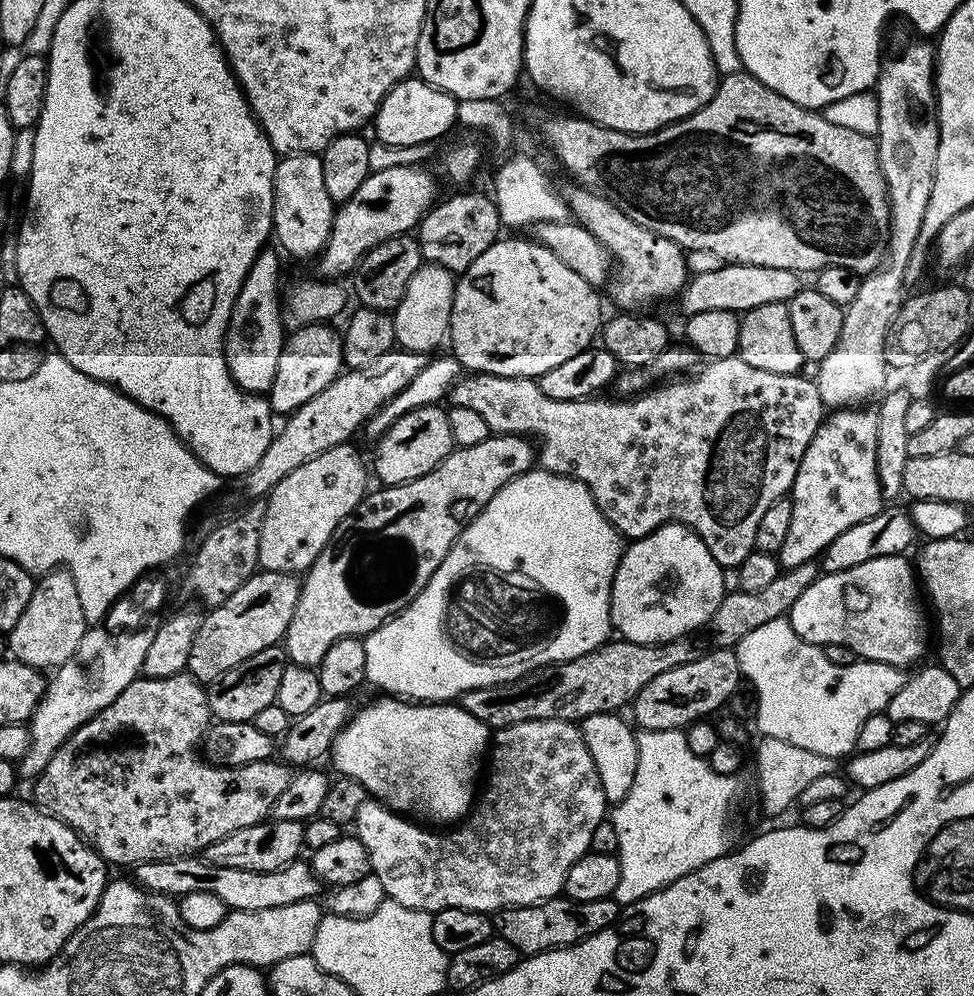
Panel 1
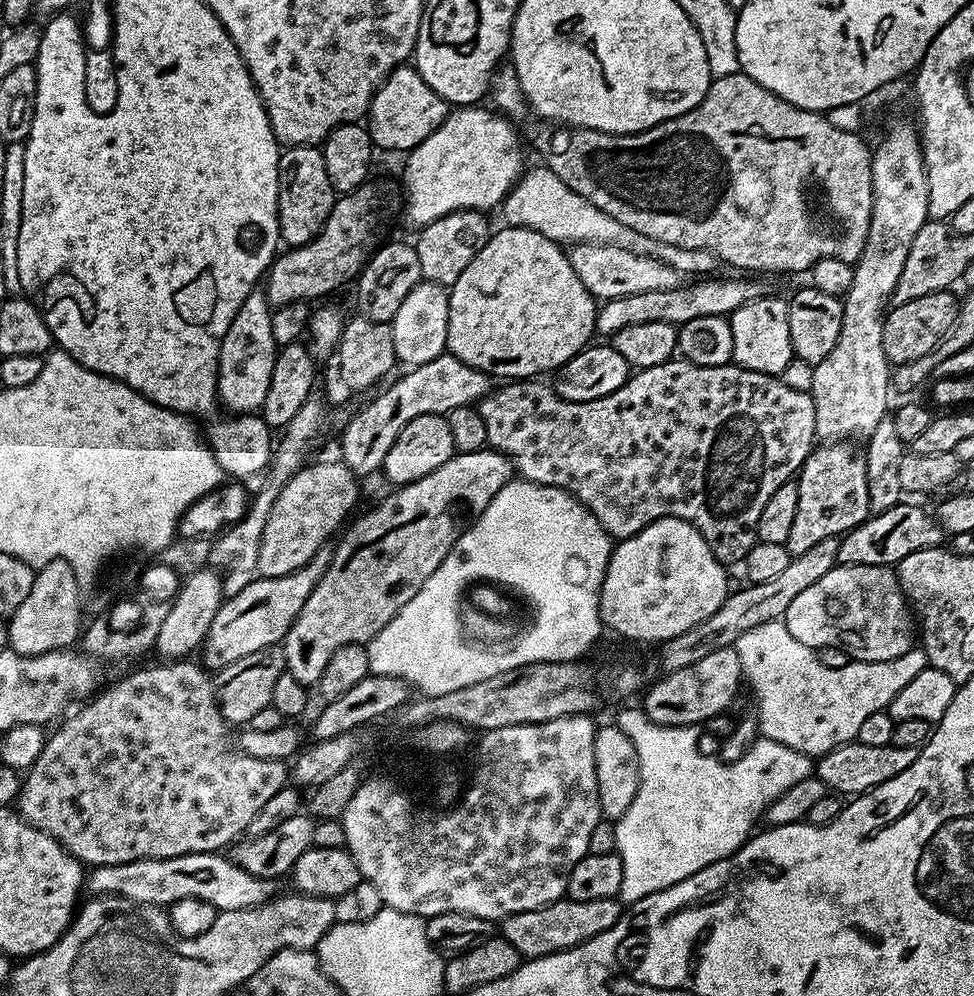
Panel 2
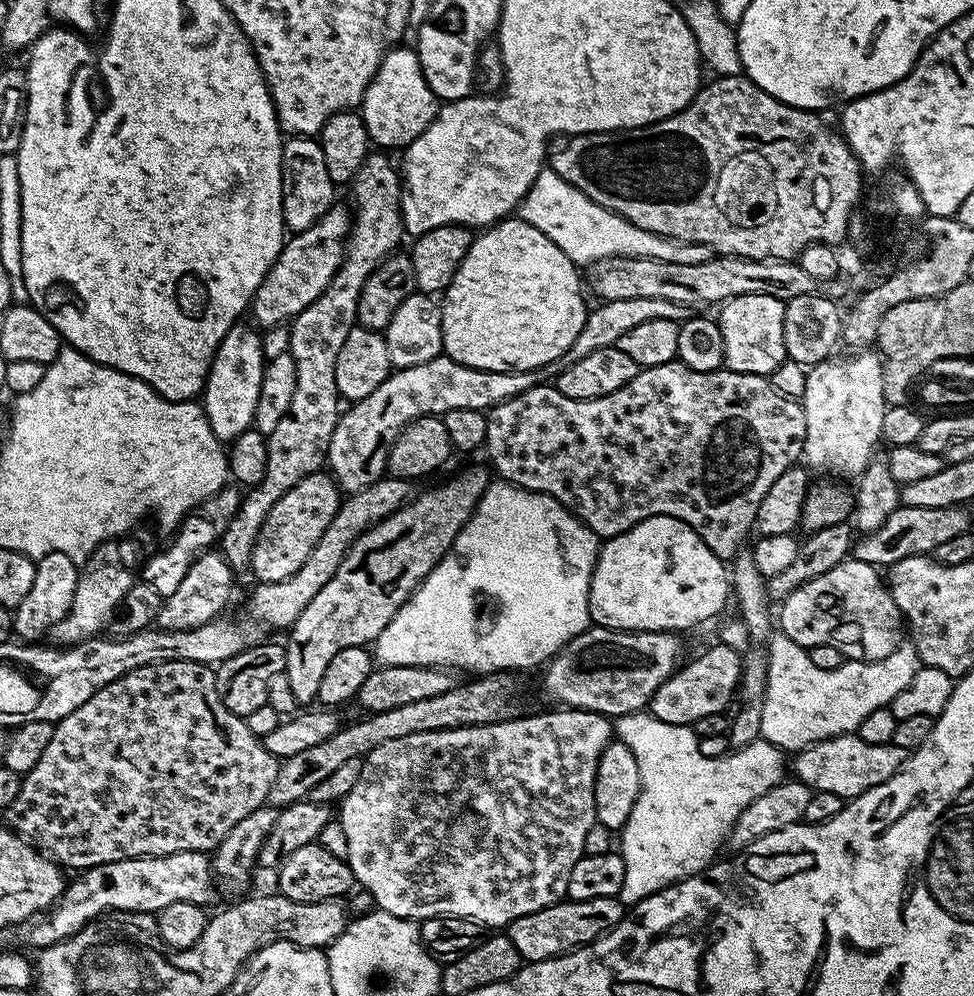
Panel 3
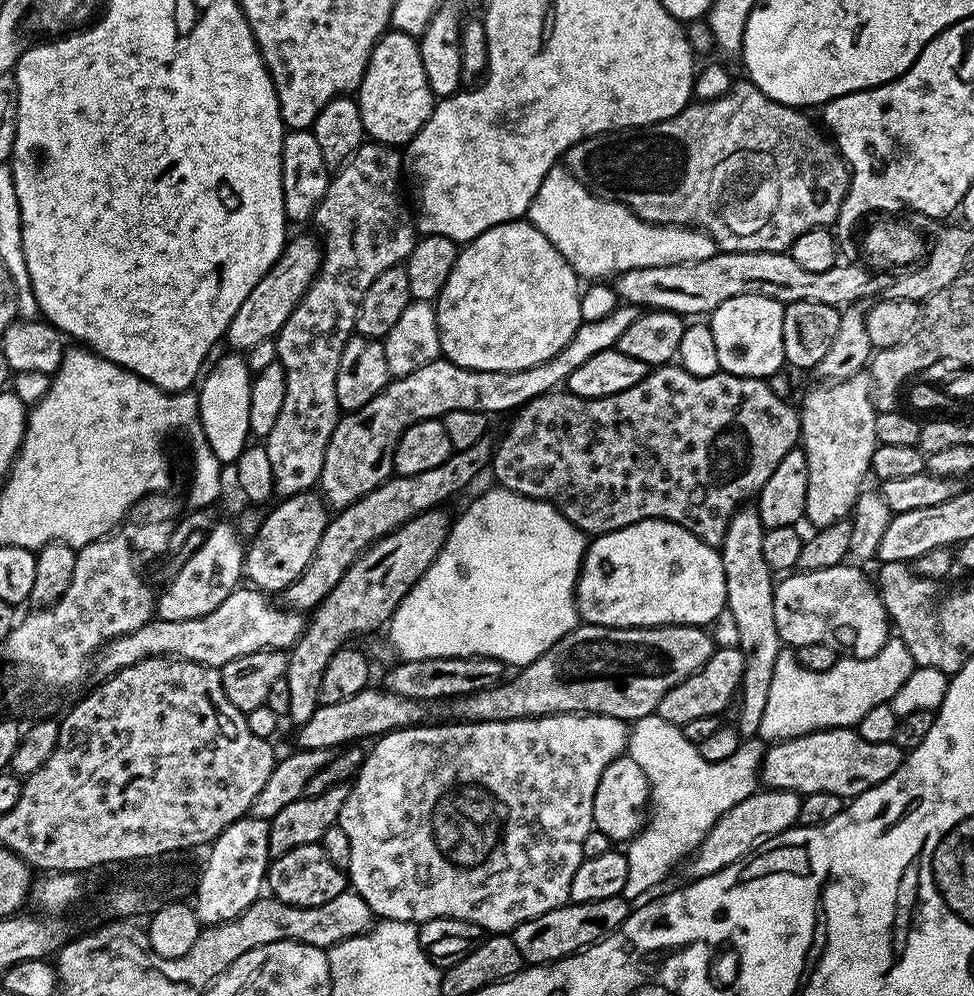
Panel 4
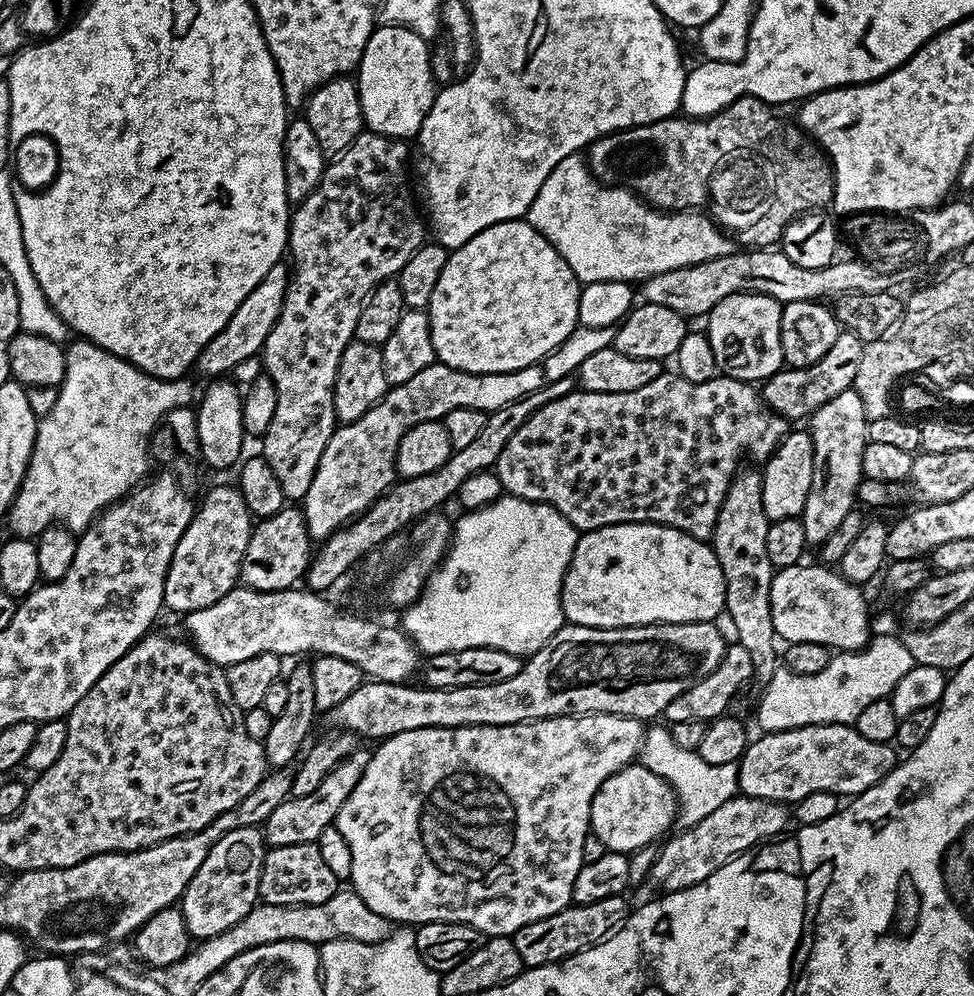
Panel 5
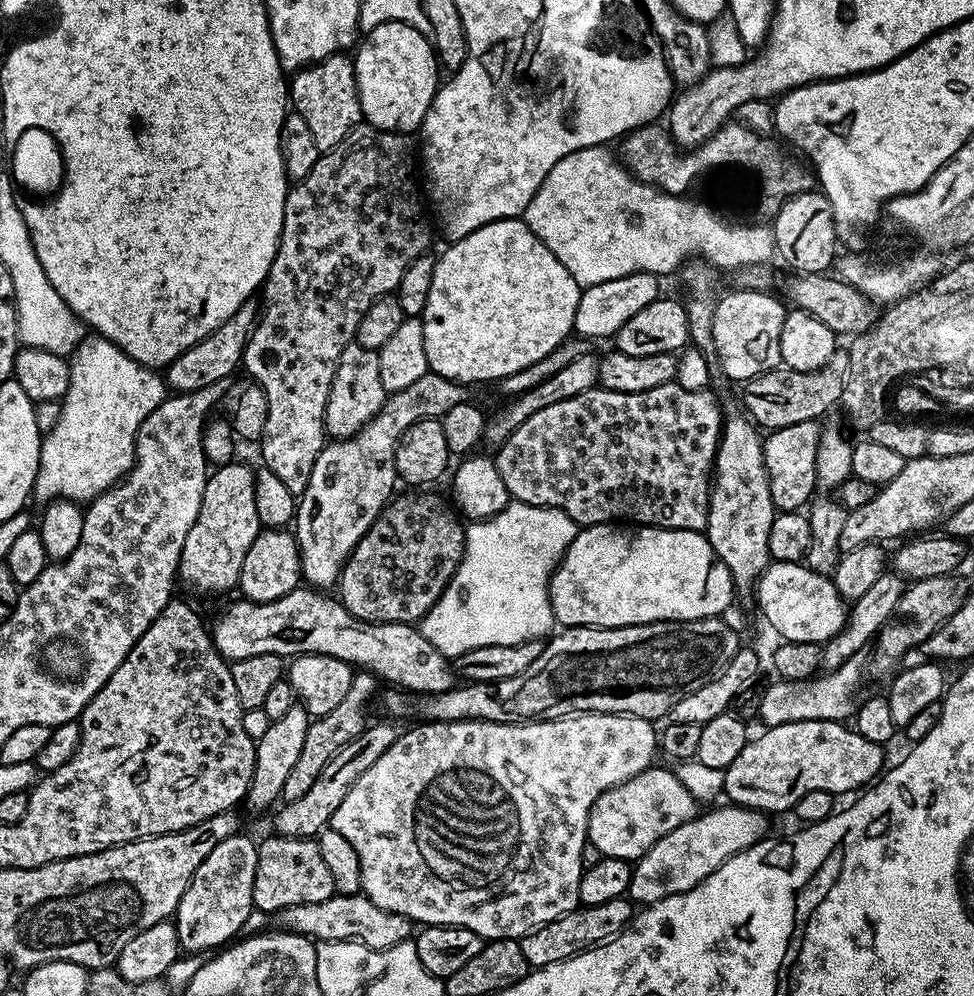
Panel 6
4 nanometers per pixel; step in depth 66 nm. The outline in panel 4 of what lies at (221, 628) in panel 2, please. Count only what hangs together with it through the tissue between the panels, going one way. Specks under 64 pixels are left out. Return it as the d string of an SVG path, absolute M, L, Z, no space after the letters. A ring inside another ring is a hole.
M491 435L478 438L474 446L461 452L453 451L442 466L433 466L423 474L413 476L391 475L383 480L377 488L370 490L358 502L339 509L329 519L326 530L302 574L289 588L284 589L282 600L287 607L301 613L314 610L342 582L342 574L350 570L350 566L377 540L389 536L397 528L423 512L429 512L432 508L444 506L451 496L459 494L463 488L468 488L483 472L489 471L494 451L494 440Z

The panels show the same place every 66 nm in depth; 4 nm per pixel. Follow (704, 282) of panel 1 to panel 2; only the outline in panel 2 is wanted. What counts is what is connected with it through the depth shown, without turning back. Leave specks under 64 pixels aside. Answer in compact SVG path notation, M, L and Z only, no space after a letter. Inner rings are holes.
M696 284L693 288L681 286L674 290L646 290L646 294L630 294L622 298L605 300L596 313L596 332L611 338L622 326L638 326L641 322L670 322L685 324L694 318L728 316L738 306L765 295L766 288L760 284Z

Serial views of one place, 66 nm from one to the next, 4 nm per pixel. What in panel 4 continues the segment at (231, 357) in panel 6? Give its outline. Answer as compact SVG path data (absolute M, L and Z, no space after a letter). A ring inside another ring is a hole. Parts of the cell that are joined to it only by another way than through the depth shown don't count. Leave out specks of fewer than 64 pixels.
M296 236L293 240L291 237L285 243L274 266L270 266L258 286L254 286L254 290L246 294L246 302L238 306L238 314L234 314L226 333L226 344L228 340L229 346L232 347L229 349L247 354L258 342L273 339L280 333L286 318L290 318L306 290L312 285L313 278L320 272L322 248L317 237L312 236Z

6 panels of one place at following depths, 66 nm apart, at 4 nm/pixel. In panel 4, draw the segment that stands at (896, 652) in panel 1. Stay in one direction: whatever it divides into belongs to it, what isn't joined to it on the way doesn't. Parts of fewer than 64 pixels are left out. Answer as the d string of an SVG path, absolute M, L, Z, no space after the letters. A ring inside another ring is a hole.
M851 563L830 566L813 572L793 571L776 584L774 594L774 622L778 622L778 634L788 646L822 642L837 654L843 653L854 660L865 660L890 638L890 621L884 604L880 601L877 585L872 584Z

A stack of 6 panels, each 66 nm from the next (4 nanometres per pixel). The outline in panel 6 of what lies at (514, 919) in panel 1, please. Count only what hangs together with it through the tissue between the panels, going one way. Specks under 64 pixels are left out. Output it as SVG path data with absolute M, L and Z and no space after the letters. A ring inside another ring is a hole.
M624 898L601 904L578 906L565 916L554 918L554 922L546 922L541 928L535 928L533 932L520 937L522 954L526 954L526 962L533 969L545 968L554 962L569 960L570 957L585 952L587 948L595 948L596 945L604 943L605 940L611 940L613 936L623 932L633 915L633 905Z

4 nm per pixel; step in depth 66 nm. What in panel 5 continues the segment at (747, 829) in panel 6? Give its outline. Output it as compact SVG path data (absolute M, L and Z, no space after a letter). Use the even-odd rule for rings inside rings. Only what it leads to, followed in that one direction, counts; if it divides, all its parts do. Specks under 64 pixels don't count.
M734 795L726 802L722 802L722 806L714 810L714 814L702 818L702 822L685 827L680 830L684 832L678 833L677 836L669 835L659 845L660 853L658 851L655 853L647 879L652 880L653 886L660 888L656 890L661 893L686 890L710 878L714 870L718 870L735 856L753 851L757 846L779 837L785 831L783 828L787 826L788 820L790 824L789 805L766 798Z

